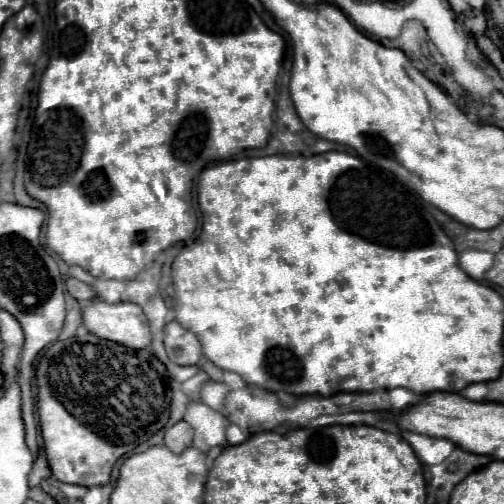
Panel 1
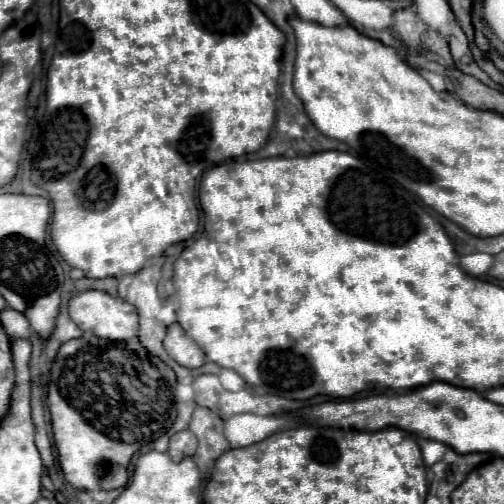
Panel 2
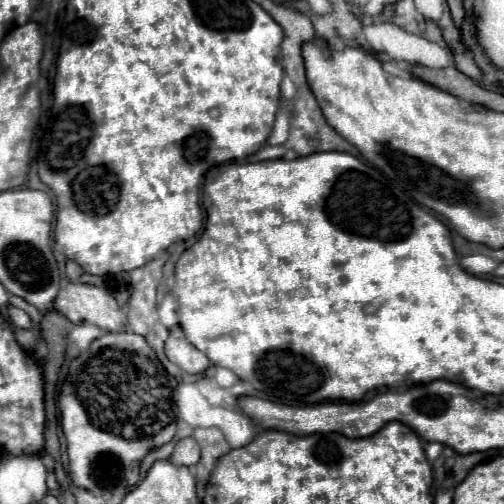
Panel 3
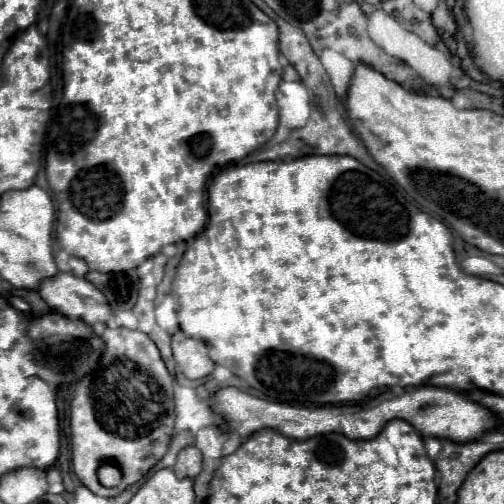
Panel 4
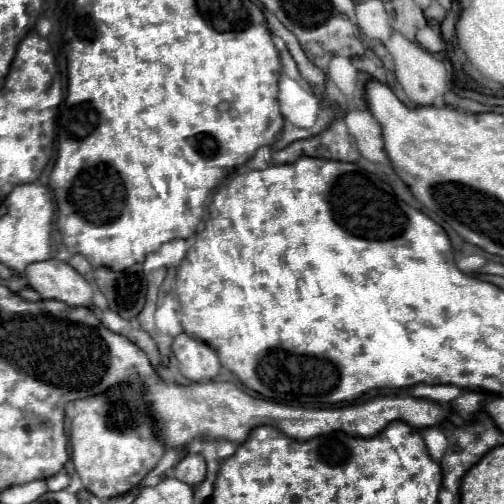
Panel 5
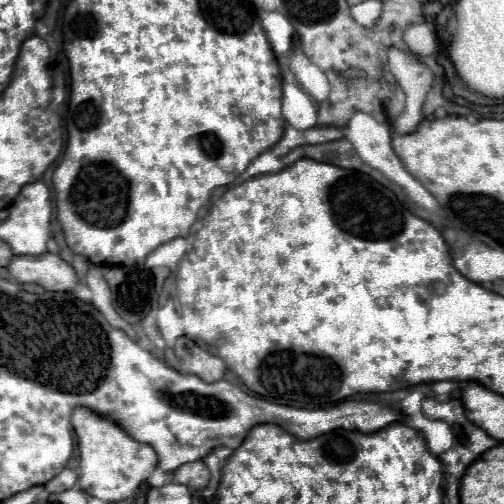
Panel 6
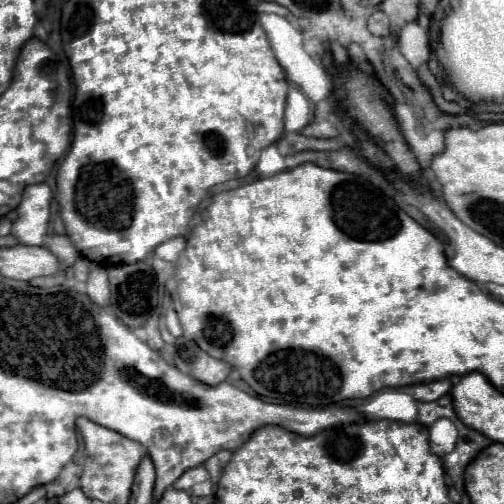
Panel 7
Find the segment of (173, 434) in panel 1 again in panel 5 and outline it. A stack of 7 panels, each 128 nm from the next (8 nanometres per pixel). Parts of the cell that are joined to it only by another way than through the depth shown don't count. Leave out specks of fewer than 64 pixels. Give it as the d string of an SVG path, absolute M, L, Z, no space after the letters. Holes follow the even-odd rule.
M188 454L174 468L174 478L184 480L190 486L200 484L206 478L206 462L200 454Z

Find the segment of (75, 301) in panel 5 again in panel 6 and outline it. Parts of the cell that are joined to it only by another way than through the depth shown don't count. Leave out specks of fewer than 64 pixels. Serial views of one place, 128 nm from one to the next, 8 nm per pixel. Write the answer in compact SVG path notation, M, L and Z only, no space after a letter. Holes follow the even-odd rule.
M50 252L40 256L14 256L6 270L10 278L20 284L36 282L54 292L72 292L78 282L74 268L58 254Z

